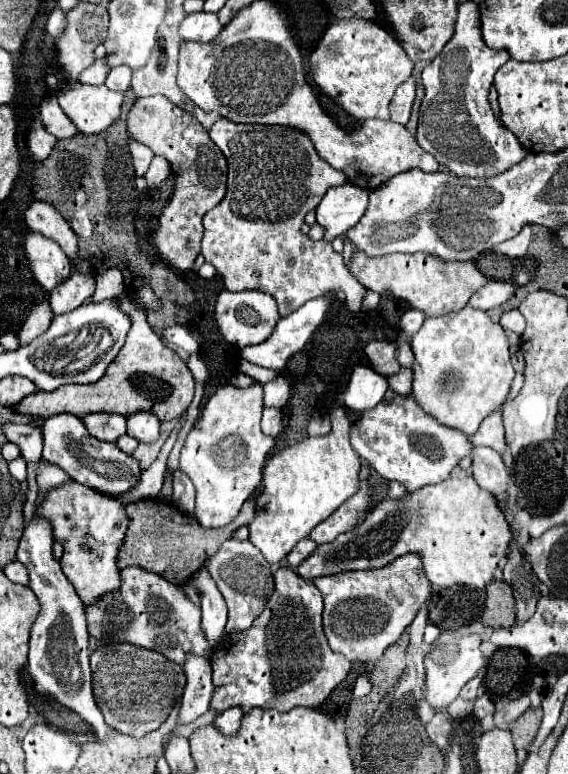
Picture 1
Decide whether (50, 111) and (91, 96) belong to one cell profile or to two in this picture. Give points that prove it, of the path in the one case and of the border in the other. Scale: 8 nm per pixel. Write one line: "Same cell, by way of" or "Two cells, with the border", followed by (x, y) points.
Two cells, with the border (56, 94), (60, 107), (66, 112), (66, 115), (68, 115), (68, 117), (74, 122), (74, 125), (76, 125), (79, 132)

